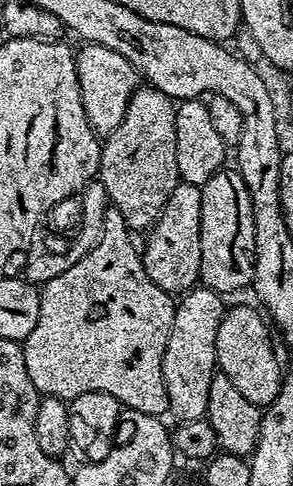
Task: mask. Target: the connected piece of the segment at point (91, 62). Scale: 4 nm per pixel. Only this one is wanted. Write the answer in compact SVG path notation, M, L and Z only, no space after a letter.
M84 43L81 48L81 51L75 52L75 56L82 105L97 136L107 137L110 133L114 133L114 129L118 129L118 125L122 125L122 117L126 117L126 107L130 97L138 86L138 76L134 65L126 61L122 53L114 53L114 49L106 49L106 45Z

